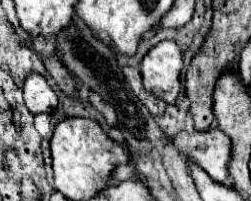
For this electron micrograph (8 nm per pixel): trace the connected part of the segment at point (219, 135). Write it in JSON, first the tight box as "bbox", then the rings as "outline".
{"bbox":[174,114,232,182],"outline":[[[192,114],[184,124],[184,130],[174,138],[176,146],[180,146],[182,158],[192,158],[196,164],[204,166],[204,170],[216,178],[218,182],[228,180],[228,164],[232,160],[232,142],[222,130],[196,130]]]}

